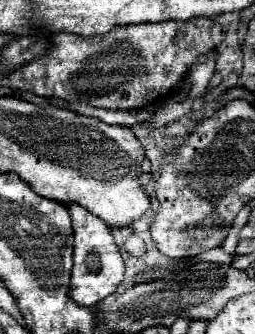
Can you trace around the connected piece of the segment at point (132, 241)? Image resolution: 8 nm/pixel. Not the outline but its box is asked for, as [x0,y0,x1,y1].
[123,234,145,256]

